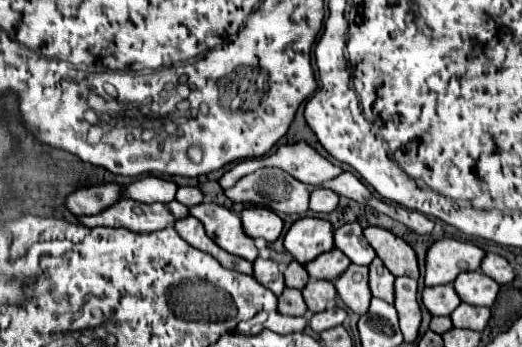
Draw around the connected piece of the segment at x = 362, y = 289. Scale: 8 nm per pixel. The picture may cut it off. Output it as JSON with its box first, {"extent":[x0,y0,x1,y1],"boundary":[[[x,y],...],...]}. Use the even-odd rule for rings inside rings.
{"extent":[335,265,371,315],"boundary":[[[349,265],[345,269],[345,273],[335,281],[337,295],[357,315],[363,315],[367,311],[367,307],[369,307],[369,301],[371,301],[367,277],[369,277],[367,267]]]}

